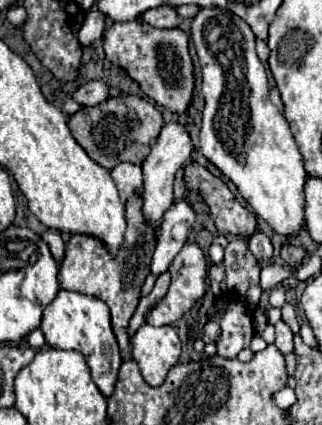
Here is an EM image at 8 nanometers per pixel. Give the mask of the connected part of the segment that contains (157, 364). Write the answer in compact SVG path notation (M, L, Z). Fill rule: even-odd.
M145 324L131 338L131 346L133 360L139 364L143 380L149 386L161 386L181 354L181 340L173 326L155 328Z

